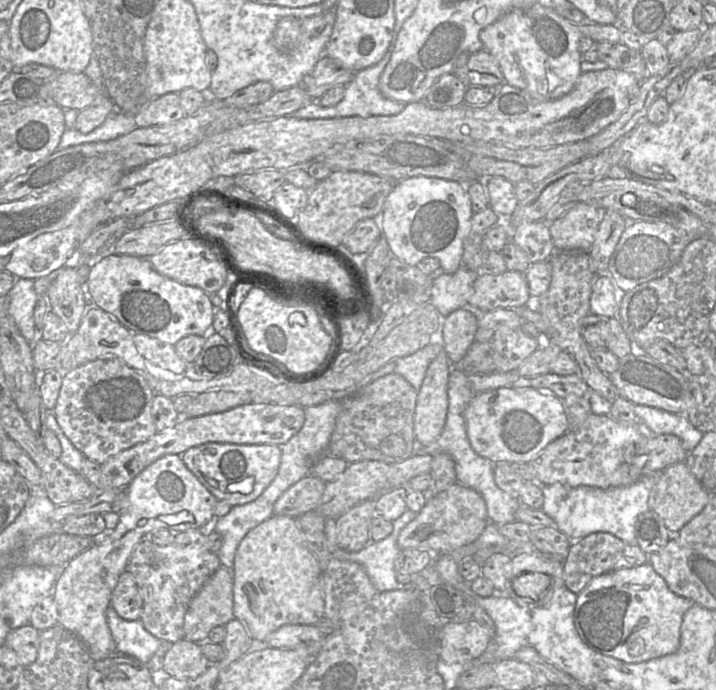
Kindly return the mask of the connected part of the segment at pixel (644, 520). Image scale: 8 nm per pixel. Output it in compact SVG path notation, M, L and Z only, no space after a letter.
M652 509L638 515L635 523L635 535L638 546L646 555L662 549L672 538L672 533Z

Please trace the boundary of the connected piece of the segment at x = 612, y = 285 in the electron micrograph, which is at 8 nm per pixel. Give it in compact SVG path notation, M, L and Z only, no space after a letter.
M629 221L610 257L607 275L596 275L595 277L590 299L590 313L617 318L620 293L623 295L640 284L666 275L679 261L685 247L696 238L699 237L690 236L686 231L664 222Z

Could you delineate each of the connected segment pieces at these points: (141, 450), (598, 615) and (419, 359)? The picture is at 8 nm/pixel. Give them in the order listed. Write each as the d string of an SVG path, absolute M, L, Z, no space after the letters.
M250 403L198 417L180 415L173 427L109 457L101 469L107 478L107 488L127 487L141 471L166 454L182 455L187 449L207 442L283 445L302 428L304 420L305 408L273 403Z
M650 563L594 577L578 594L574 623L582 641L592 650L625 663L641 663L673 654L680 647L684 614L696 603L672 592Z
M429 343L415 353L400 357L395 361L394 372L403 376L418 392L425 378L429 364L443 349L441 344Z

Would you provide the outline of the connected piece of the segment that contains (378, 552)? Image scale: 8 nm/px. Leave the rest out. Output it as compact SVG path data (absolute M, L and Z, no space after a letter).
M407 509L399 518L393 521L393 531L391 532L389 536L387 536L385 539L381 541L374 542L373 544L363 548L360 551L356 551L356 552L348 552L337 546L336 544L336 519L337 518L326 518L324 530L325 530L325 534L327 537L327 541L329 543L329 549L333 553L333 555L340 560L352 561L352 562L356 562L360 564L365 569L370 581L372 582L373 586L376 588L378 592L391 591L391 590L414 590L416 579L414 583L411 582L407 584L402 584L396 580L396 571L394 569L394 562L397 556L401 552L401 549L398 546L399 533L409 522L411 522L412 520L416 518L417 514L418 513Z

